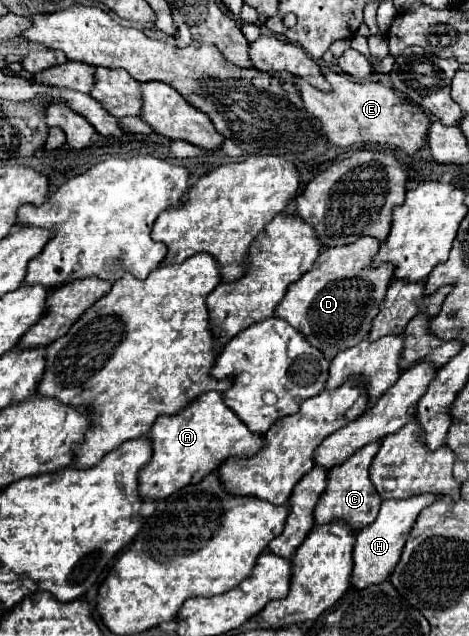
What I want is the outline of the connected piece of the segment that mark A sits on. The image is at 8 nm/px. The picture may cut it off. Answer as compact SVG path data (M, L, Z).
M215 390L201 394L201 398L173 416L159 416L149 436L153 440L153 458L149 466L141 470L141 496L155 500L167 498L179 488L203 480L229 456L253 456L265 444L263 436L251 432L225 404L223 394Z

